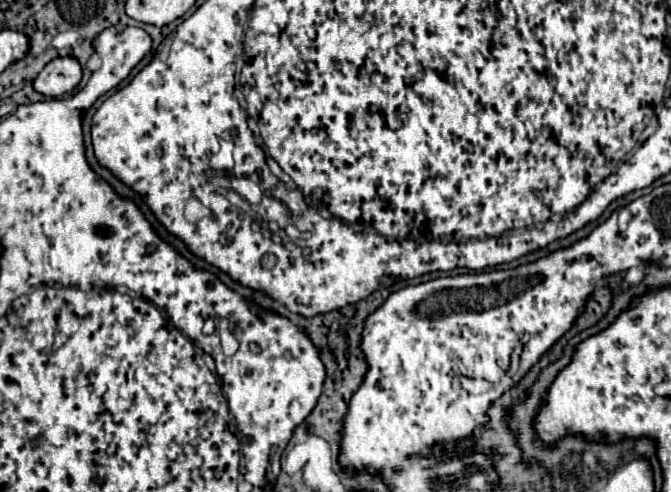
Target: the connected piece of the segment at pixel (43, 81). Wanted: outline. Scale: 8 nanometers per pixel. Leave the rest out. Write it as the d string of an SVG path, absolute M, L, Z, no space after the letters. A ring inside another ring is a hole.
M56 57L32 79L36 93L44 97L62 97L70 93L82 79L82 65L76 57Z

